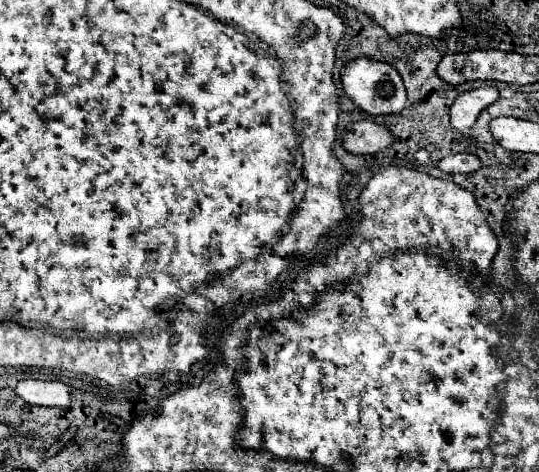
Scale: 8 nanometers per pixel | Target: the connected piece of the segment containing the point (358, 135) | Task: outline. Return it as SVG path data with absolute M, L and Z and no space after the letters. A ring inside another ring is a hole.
M357 121L347 125L343 133L343 147L349 153L377 153L387 149L393 143L393 135L383 125L377 125L375 121Z

